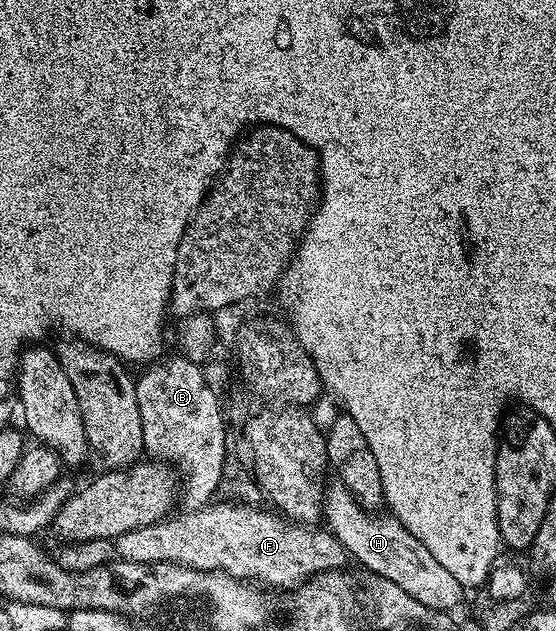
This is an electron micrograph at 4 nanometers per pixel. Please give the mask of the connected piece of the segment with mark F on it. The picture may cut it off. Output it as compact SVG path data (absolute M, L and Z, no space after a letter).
M214 508L182 511L148 527L128 531L116 539L117 556L141 565L171 561L206 573L226 573L240 581L263 586L283 585L286 591L306 584L317 573L347 568L347 551L329 528L298 524L279 515L261 517L250 509Z

